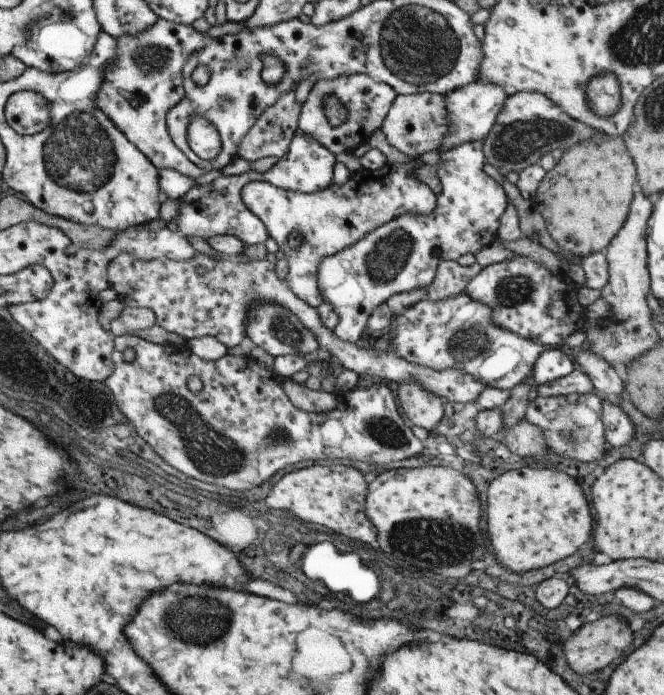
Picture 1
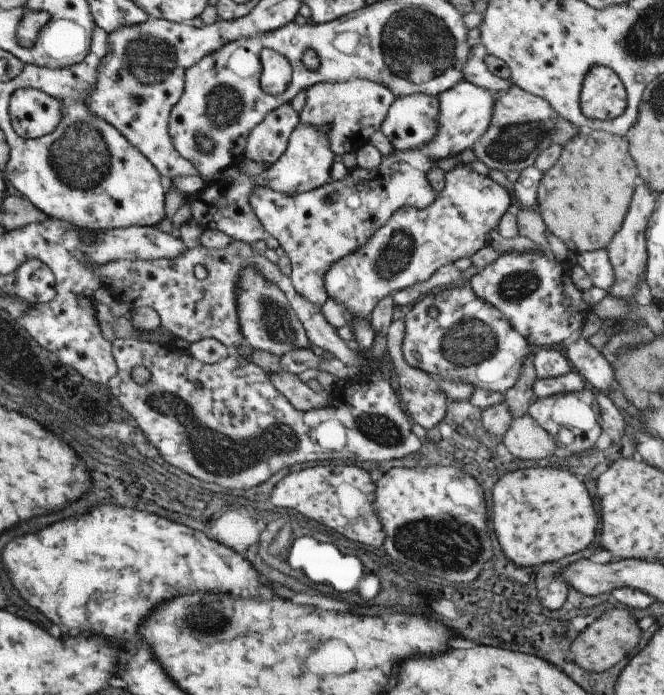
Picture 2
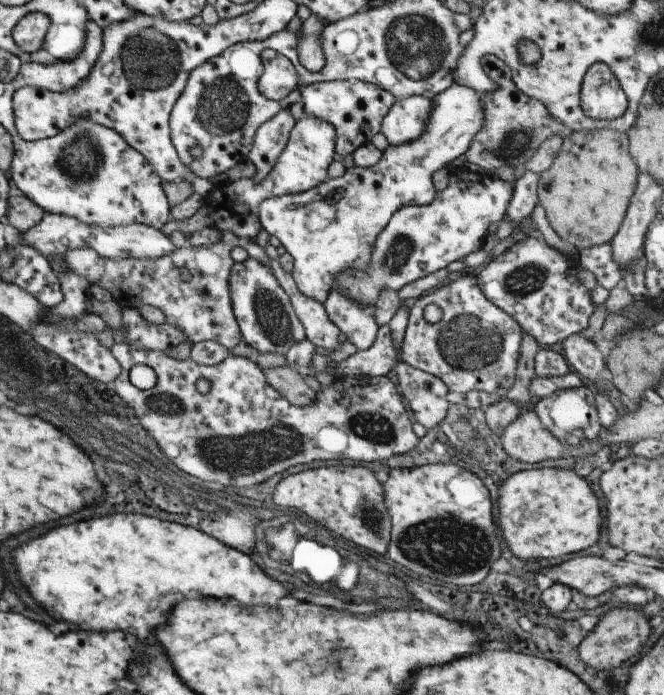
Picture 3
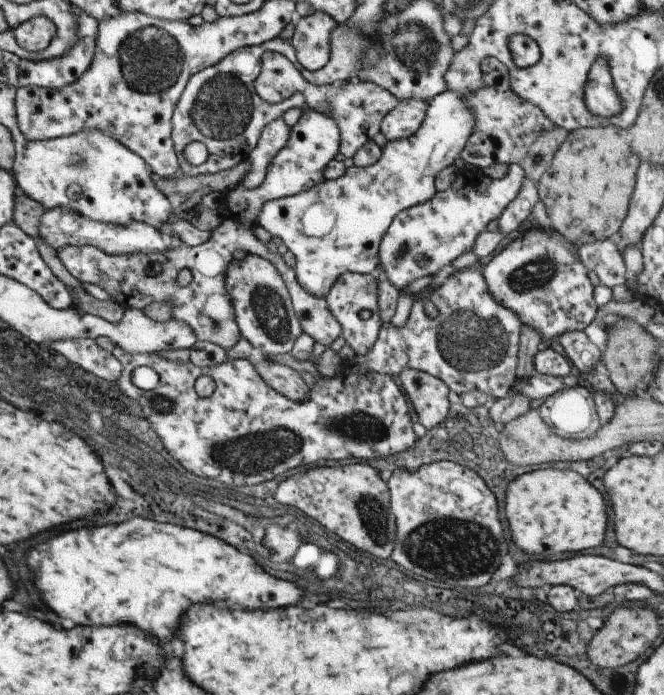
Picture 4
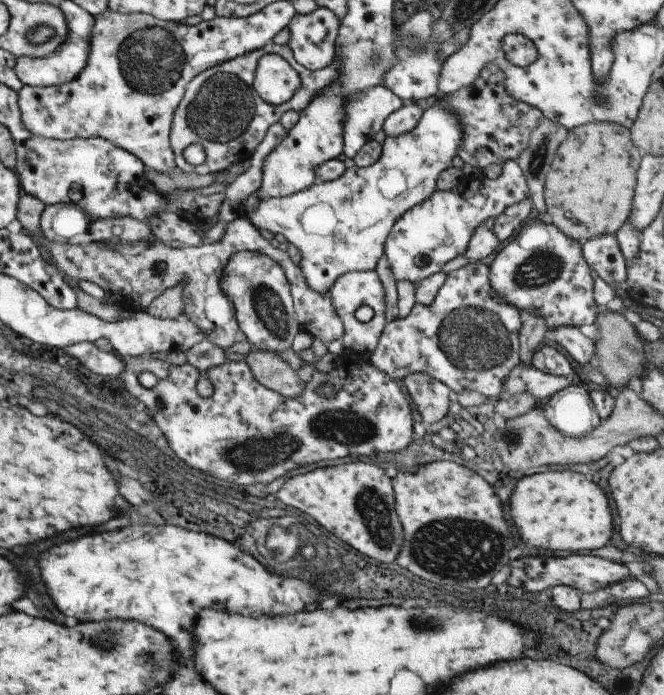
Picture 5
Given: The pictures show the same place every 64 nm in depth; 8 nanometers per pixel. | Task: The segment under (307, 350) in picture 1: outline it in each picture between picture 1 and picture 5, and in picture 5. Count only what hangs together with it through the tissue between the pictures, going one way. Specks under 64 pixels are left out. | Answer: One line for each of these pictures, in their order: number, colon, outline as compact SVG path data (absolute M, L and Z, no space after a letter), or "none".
2: M247 268L241 272L237 286L237 318L241 324L241 336L253 346L253 350L269 352L275 356L283 356L289 350L311 350L311 342L293 308L285 300L285 294L269 284L257 270Z
3: M247 258L241 264L233 264L229 274L229 292L233 302L233 314L243 336L243 342L249 344L259 354L283 354L289 352L295 344L305 340L305 328L295 316L293 304L285 290L279 286L273 272L261 262Z
4: M253 254L245 256L239 262L231 260L225 272L225 290L231 296L237 328L253 348L261 350L265 358L293 350L293 342L303 330L293 310L285 282L269 260Z
5: M255 252L233 254L223 268L221 290L233 302L239 330L245 334L251 346L263 352L273 352L277 356L291 348L293 338L299 334L301 328L293 308L289 282L281 266L273 258Z

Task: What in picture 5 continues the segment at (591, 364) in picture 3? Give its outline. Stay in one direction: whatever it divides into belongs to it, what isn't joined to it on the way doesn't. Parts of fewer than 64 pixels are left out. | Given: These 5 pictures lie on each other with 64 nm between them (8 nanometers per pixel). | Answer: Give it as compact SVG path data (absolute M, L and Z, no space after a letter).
M557 328L551 334L551 342L557 342L581 368L585 368L587 364L595 364L595 342L585 338L579 328Z

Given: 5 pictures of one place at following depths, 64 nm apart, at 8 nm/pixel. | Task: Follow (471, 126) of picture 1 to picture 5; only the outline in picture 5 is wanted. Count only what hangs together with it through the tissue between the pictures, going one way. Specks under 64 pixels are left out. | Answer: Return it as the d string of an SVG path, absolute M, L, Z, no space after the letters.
M435 96L429 104L425 104L423 116L417 126L409 130L409 134L401 134L397 138L385 138L381 156L369 168L347 168L333 182L315 182L303 192L285 196L285 198L265 198L251 212L249 222L259 230L265 228L273 234L281 234L289 246L295 246L301 254L299 270L305 278L305 284L315 294L327 294L337 278L349 272L373 272L377 268L379 258L383 256L385 238L401 214L411 210L413 206L421 206L435 190L437 176L451 166L451 160L457 156L457 150L463 142L463 124L457 114L447 108L445 96Z

